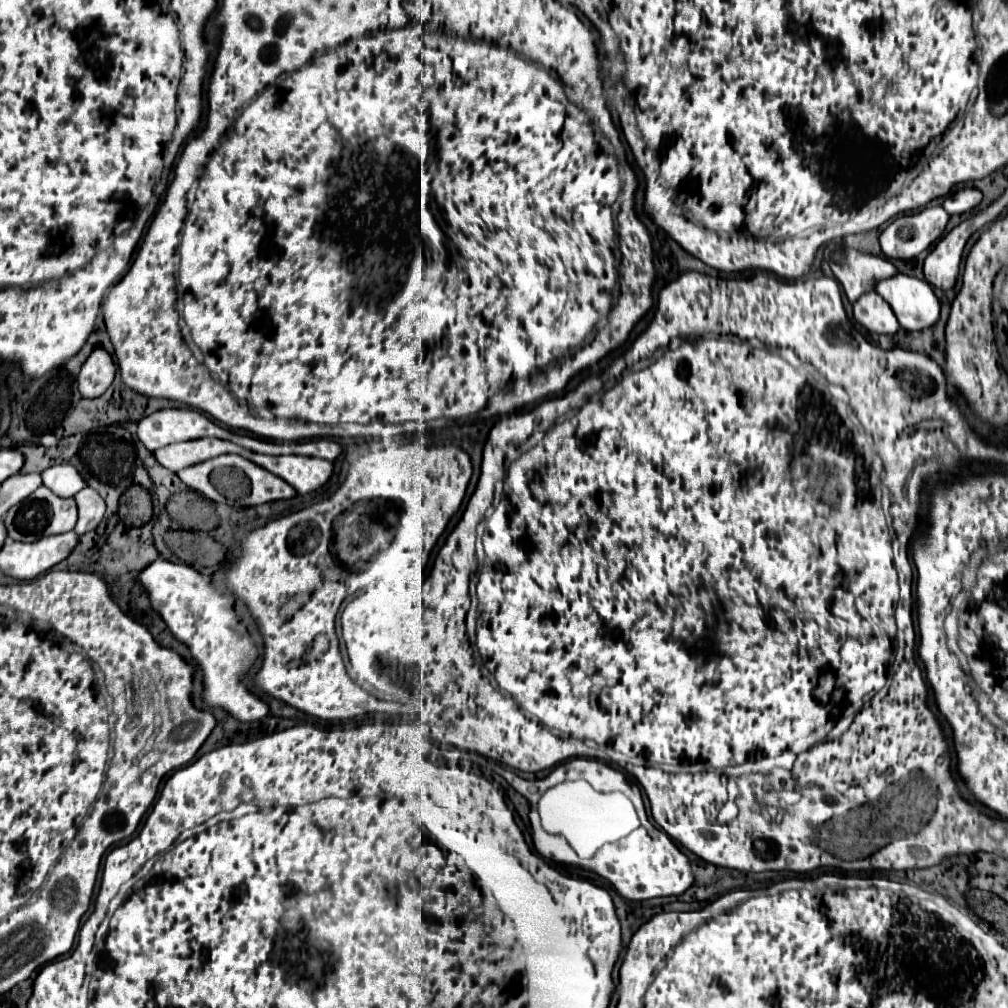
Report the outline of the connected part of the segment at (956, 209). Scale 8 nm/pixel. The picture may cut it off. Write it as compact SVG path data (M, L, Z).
M961 188L955 194L951 194L951 196L945 198L943 208L949 214L963 214L963 212L969 212L975 206L979 206L981 200L983 200L981 190L977 190L977 188Z

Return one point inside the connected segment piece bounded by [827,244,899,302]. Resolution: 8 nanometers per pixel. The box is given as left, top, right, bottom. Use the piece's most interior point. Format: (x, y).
(858, 273)

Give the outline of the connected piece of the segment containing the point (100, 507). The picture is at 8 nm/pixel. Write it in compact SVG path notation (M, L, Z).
M85 488L75 494L77 506L79 506L79 522L75 526L77 534L85 534L89 530L95 530L105 514L105 500L93 490Z

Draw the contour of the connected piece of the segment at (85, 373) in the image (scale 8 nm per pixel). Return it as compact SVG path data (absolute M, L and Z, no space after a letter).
M97 348L81 368L79 390L83 398L99 398L111 386L113 378L115 378L115 364L111 356L105 350Z

